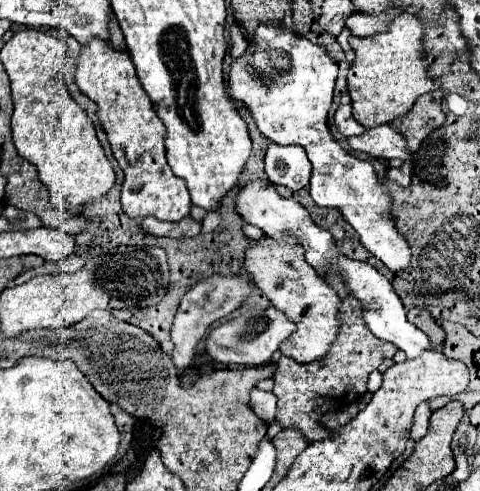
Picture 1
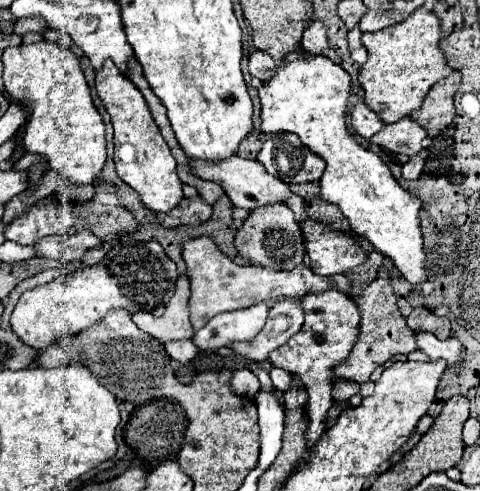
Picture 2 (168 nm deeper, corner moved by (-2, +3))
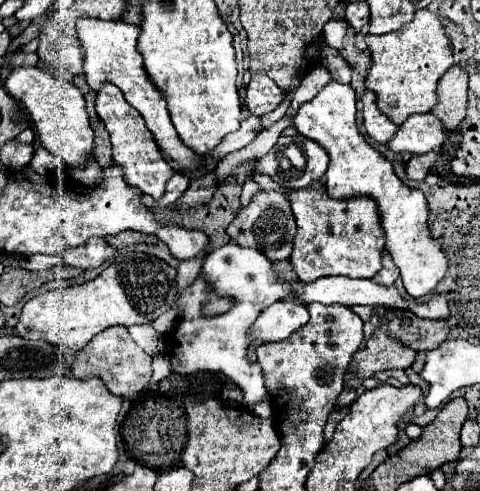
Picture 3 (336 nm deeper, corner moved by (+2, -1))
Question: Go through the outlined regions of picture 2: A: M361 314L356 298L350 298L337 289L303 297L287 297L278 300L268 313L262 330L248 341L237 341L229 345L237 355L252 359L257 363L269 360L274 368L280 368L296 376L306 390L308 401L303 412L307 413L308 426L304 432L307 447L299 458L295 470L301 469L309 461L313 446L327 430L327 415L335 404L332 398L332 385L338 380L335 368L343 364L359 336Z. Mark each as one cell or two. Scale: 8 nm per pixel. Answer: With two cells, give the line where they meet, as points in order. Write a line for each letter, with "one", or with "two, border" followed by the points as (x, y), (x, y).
A: two, border (299, 297), (304, 312), (303, 323), (297, 331), (276, 347), (267, 356), (267, 359)

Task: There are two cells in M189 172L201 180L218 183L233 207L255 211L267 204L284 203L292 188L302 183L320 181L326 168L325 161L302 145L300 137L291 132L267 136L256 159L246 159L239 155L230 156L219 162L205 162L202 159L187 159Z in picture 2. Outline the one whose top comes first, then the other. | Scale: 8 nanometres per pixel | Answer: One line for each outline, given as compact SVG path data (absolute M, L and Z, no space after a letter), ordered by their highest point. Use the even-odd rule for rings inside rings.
M291 132L267 136L255 160L268 174L293 187L320 181L326 168L323 158L309 151Z
M239 155L230 156L219 162L205 162L202 159L187 159L189 172L201 180L218 183L224 188L225 195L230 199L233 207L255 211L258 207L267 207L267 204L284 203L287 195L292 194L293 186L283 180L271 176L255 159L242 158Z

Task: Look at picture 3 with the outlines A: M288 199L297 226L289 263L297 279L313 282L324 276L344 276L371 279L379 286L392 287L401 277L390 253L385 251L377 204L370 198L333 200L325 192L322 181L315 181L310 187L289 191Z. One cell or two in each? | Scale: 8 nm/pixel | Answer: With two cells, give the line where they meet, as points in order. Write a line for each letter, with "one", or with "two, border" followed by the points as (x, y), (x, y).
A: two, border (384, 250), (380, 258), (380, 267), (370, 278)

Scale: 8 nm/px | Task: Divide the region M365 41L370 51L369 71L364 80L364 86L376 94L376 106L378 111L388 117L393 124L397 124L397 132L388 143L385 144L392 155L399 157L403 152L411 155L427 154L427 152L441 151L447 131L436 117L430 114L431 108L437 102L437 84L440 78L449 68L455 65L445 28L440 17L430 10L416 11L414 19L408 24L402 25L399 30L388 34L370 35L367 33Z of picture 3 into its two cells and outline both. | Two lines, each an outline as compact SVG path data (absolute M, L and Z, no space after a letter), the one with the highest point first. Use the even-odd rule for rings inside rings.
M430 10L416 11L414 19L408 24L402 25L399 30L388 34L370 35L367 33L365 41L370 51L369 71L364 80L364 86L376 94L376 106L378 111L388 117L393 124L404 124L409 116L418 113L429 113L437 102L437 84L440 78L449 68L455 65L445 28L440 17Z
M418 113L409 116L400 124L396 134L385 144L392 155L399 157L403 152L411 155L441 151L447 131L430 113Z

